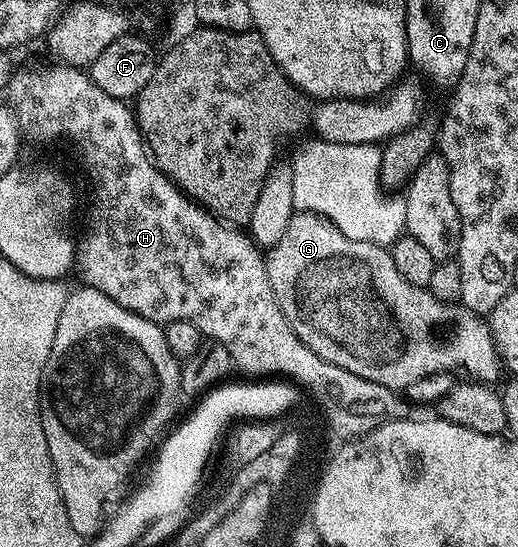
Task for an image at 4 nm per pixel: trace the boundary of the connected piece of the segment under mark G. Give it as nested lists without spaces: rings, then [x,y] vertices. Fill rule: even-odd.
[[[295,212],[288,222],[288,227],[285,228],[284,235],[277,240],[275,246],[270,247],[265,261],[267,264],[269,284],[273,288],[275,299],[281,308],[281,312],[289,320],[289,324],[293,328],[295,335],[297,335],[322,362],[337,364],[341,368],[345,368],[349,372],[353,372],[365,380],[373,380],[377,384],[381,384],[396,392],[406,391],[407,387],[415,382],[423,381],[423,379],[427,378],[430,374],[450,371],[452,369],[450,366],[460,366],[461,369],[468,370],[468,372],[471,373],[468,375],[475,380],[490,379],[490,374],[495,374],[499,370],[498,364],[500,365],[500,363],[496,361],[497,355],[495,352],[495,345],[491,343],[491,330],[487,327],[486,321],[484,321],[480,315],[474,314],[472,310],[467,309],[467,307],[462,304],[448,304],[442,302],[440,298],[433,296],[431,291],[425,286],[409,284],[409,280],[405,280],[405,276],[401,276],[401,272],[397,272],[397,264],[393,264],[393,256],[388,247],[369,244],[361,240],[349,240],[349,236],[345,236],[345,232],[341,232],[341,228],[337,228],[330,219],[323,217],[322,214],[314,212]]]

